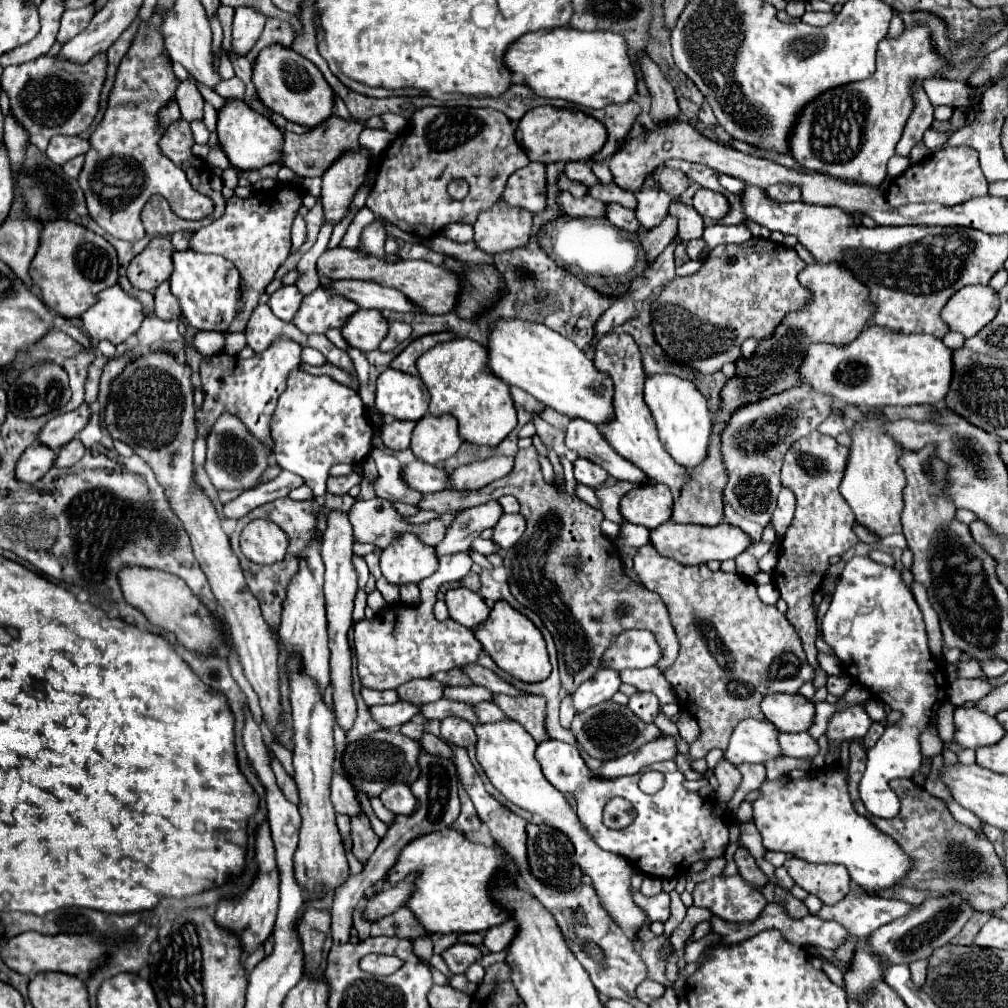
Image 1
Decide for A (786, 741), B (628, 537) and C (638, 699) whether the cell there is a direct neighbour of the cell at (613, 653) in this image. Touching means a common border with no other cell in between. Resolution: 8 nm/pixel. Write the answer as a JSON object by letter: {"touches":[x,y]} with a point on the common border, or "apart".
{"A":"apart","B":"apart","C":"apart"}

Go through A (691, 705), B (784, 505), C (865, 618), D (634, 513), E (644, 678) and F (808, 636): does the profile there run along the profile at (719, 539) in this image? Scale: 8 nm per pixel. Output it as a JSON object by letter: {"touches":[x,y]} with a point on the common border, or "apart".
{"A":{"touches":[673,558]},"B":"apart","C":"apart","D":{"touches":[660,525]},"E":"apart","F":"apart"}

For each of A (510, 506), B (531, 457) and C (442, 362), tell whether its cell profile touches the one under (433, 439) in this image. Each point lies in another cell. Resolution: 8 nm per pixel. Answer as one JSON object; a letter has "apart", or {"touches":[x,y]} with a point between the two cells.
{"A":"apart","B":"apart","C":{"touches":[453,417]}}

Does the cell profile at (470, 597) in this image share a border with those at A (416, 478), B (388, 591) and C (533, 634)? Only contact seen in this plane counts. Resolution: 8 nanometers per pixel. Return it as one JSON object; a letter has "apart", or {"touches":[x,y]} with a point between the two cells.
{"A":"apart","B":"apart","C":{"touches":[485,620]}}

